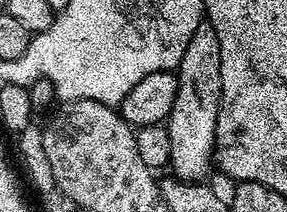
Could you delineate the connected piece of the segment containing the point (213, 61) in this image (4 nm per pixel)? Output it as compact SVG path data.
M202 23L191 35L187 51L176 67L177 94L168 121L164 122L169 136L169 159L172 176L179 181L201 183L215 165L215 127L221 106L221 56L215 31Z

